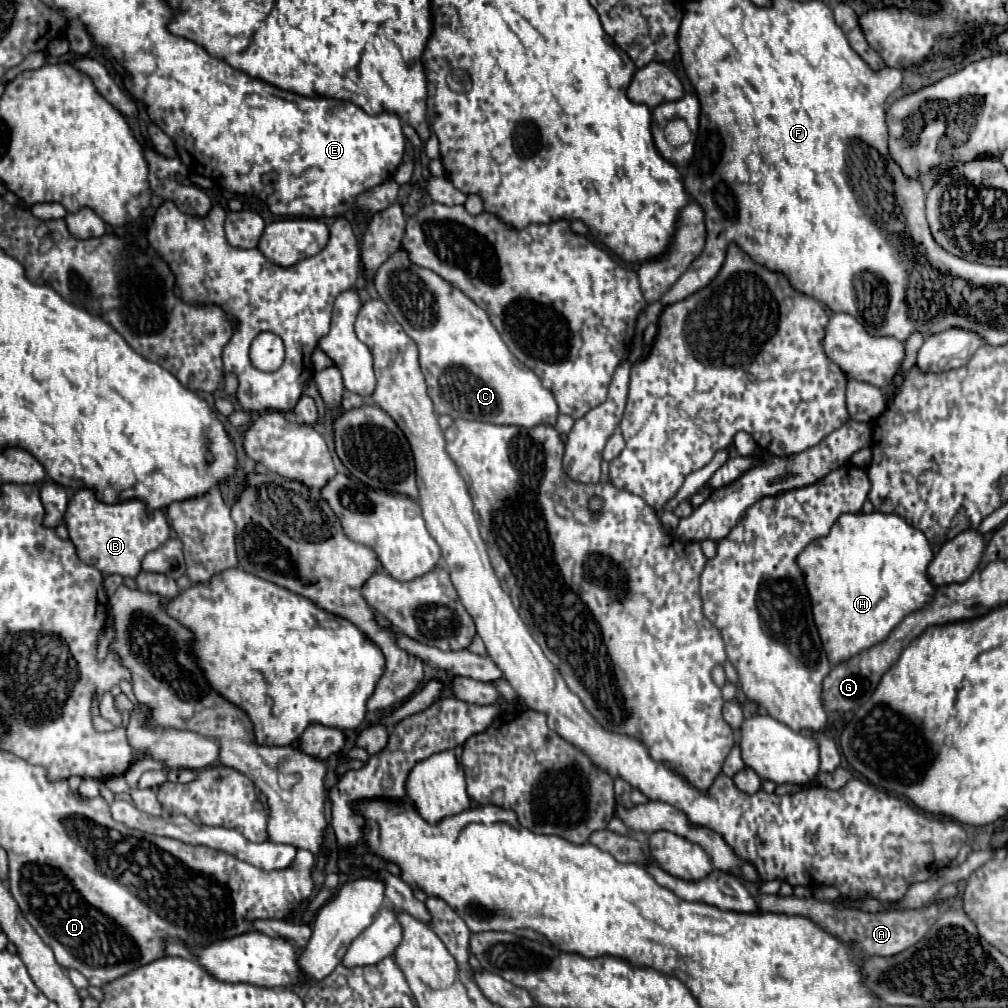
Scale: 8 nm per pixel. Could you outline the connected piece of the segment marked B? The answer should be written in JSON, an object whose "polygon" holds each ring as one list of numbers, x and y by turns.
{"polygon":[[78,490,70,498,64,522,70,534,70,542,76,546,78,558,86,564,96,566,102,574,120,574,134,578,142,570,144,556,160,548,170,538,170,526,160,510,148,518,142,502,130,500,122,504,104,504,92,496,92,490]]}

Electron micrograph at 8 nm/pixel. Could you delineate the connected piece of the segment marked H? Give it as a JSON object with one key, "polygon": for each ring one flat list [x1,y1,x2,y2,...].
{"polygon":[[882,512,842,514,828,536,810,542,798,554,796,564,804,572,814,624,832,664,840,664,876,642,882,642,906,614,920,610,920,606,930,602,934,586,926,576,926,568,932,558,932,548,920,530,906,524,904,518,896,514]]}

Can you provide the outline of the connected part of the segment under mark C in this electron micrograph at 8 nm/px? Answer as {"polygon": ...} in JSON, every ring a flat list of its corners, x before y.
{"polygon":[[404,250,392,254,378,268,374,286,396,322,416,342,420,368,438,414,522,428,554,426,558,404,552,392,542,386,542,380,532,370,516,360,488,314,468,296,448,286,432,270,410,264]]}

